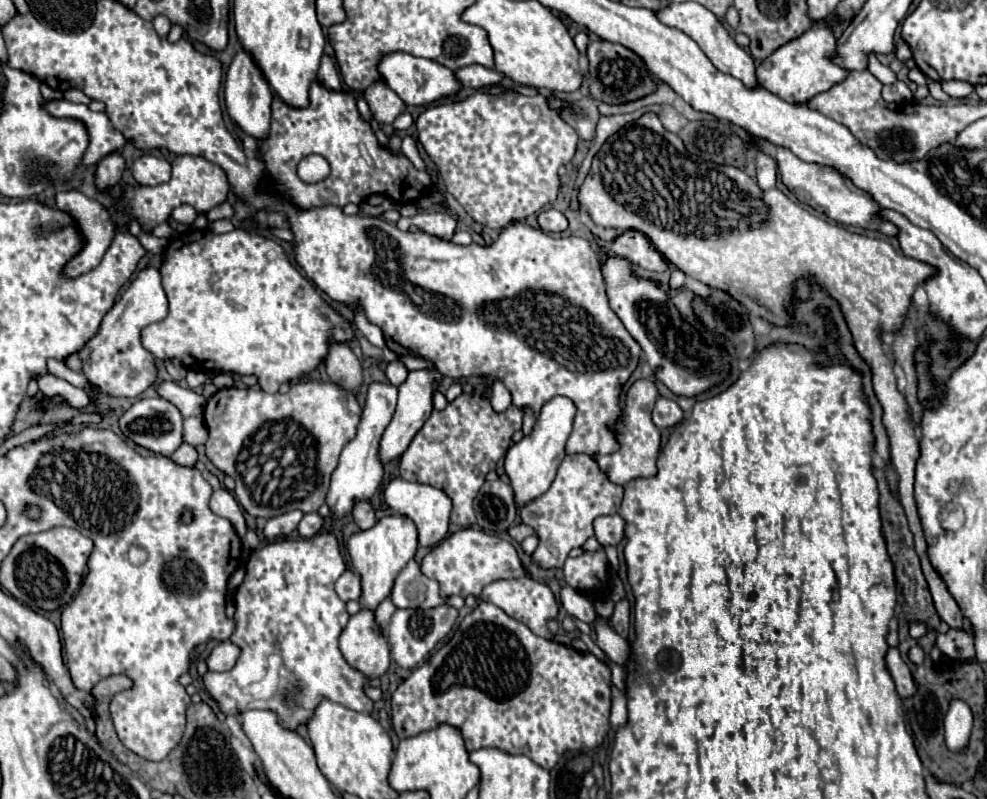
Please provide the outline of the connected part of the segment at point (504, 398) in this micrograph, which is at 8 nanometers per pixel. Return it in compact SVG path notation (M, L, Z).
M494 379L494 383L492 383L494 387L492 387L492 407L500 413L500 411L504 411L510 403L512 403L512 397L510 397L510 393L508 393L508 389L500 383L500 379Z

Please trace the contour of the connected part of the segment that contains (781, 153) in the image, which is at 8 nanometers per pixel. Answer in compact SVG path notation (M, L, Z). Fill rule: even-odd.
M758 139L758 147L764 149L768 155L772 155L776 159L778 173L780 173L784 185L798 197L798 201L810 205L812 209L816 209L824 215L828 215L836 223L860 227L860 229L866 229L866 231L880 231L888 237L898 235L898 227L880 217L882 207L872 199L872 195L868 195L866 191L860 191L846 175L840 175L834 167L802 161L800 157L792 155L792 151L784 149L784 147L776 147L776 145L762 141L762 139Z

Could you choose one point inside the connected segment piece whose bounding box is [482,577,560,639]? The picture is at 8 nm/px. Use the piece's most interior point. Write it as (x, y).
(526, 600)

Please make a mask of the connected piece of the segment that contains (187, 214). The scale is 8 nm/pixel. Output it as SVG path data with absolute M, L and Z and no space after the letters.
M180 205L180 207L176 207L172 211L172 219L176 223L182 223L182 225L192 225L194 219L196 219L196 215L198 213L196 213L196 209L192 205Z

